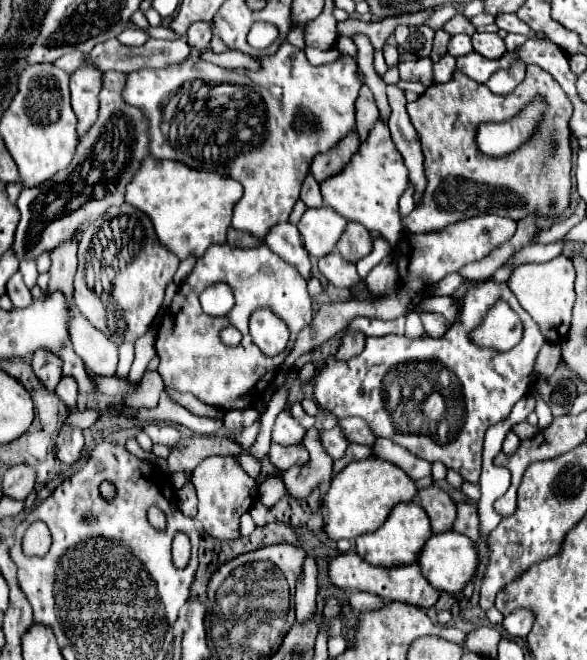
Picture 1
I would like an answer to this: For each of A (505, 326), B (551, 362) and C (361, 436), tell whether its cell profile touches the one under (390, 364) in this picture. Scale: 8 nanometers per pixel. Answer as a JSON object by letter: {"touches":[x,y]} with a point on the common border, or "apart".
{"A":{"touches":[481,322]},"B":{"touches":[536,359]},"C":{"touches":[363,421]}}

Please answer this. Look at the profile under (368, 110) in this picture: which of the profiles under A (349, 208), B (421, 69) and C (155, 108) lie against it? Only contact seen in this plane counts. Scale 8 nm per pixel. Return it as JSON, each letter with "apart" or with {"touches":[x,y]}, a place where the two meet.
{"A":{"touches":[370,130]},"B":"apart","C":{"touches":[355,107]}}

